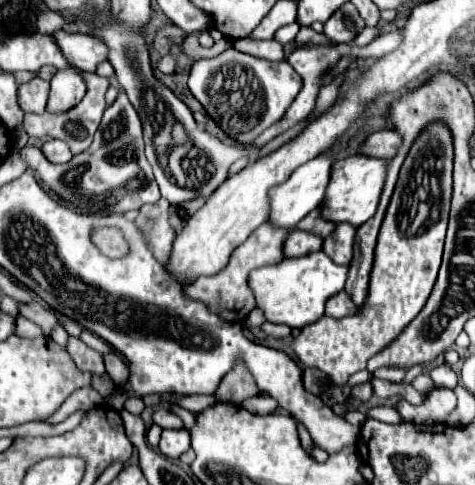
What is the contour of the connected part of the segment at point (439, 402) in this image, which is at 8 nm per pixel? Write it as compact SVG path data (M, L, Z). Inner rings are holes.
M433 388L423 404L413 406L407 400L399 400L395 404L395 410L399 412L403 422L413 422L413 424L437 424L445 422L449 414L455 410L457 398L455 392L449 388Z

